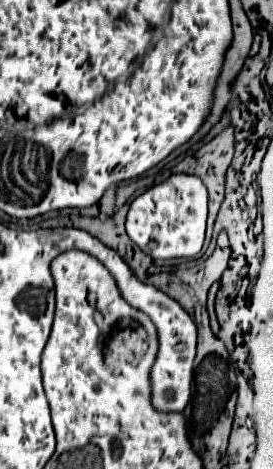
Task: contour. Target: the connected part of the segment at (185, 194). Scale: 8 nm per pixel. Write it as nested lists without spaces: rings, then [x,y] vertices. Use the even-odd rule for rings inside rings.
[[[173,174],[139,194],[127,214],[129,238],[153,258],[189,258],[199,254],[207,224],[207,188],[193,174]]]

